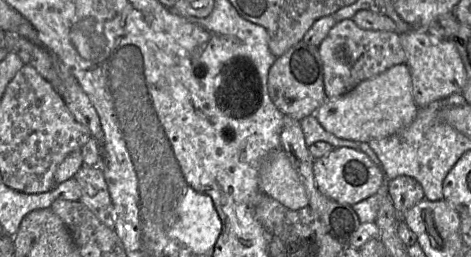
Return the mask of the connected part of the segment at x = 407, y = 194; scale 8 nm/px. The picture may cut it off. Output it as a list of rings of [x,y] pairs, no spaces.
[[[409,176],[388,180],[387,193],[392,199],[399,222],[404,222],[406,212],[425,198],[422,186]]]

